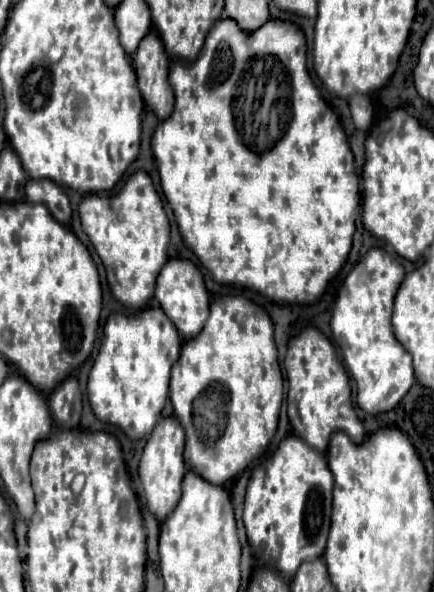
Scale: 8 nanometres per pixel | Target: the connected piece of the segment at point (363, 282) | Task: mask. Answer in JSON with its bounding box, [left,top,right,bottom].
[331,248,415,414]

